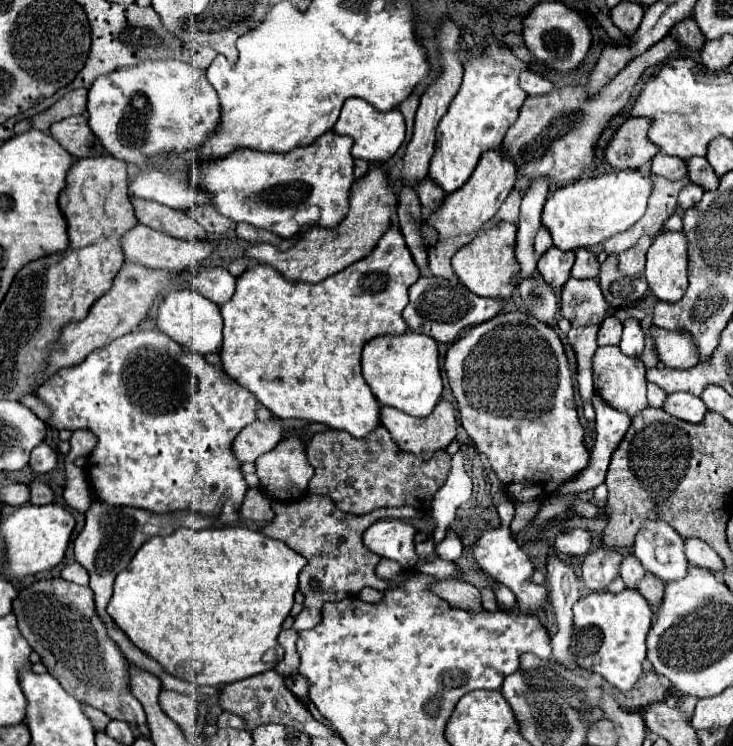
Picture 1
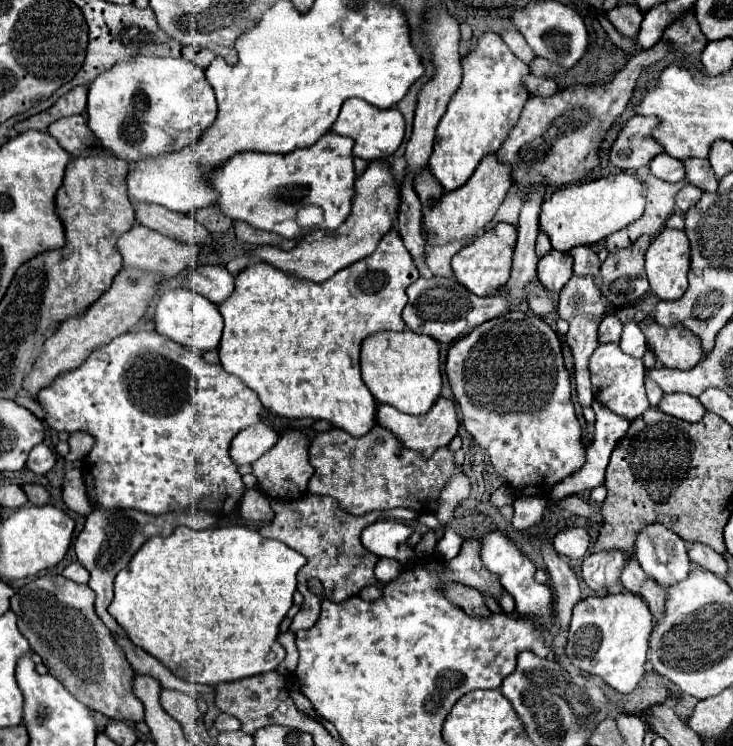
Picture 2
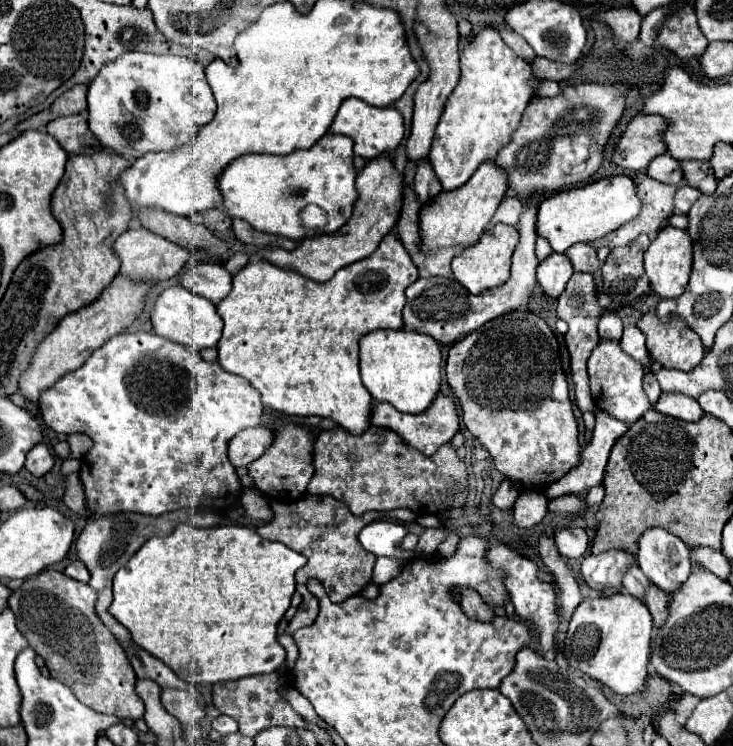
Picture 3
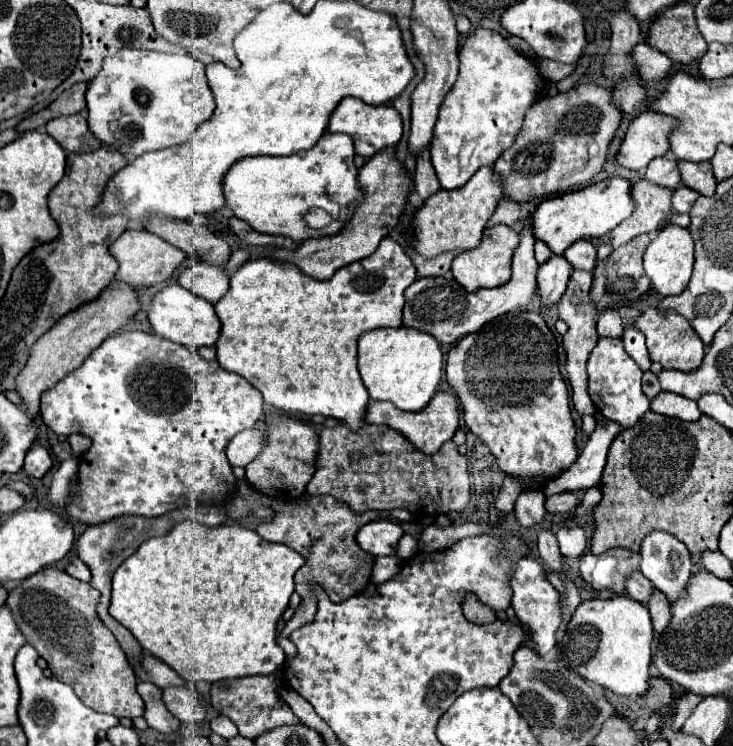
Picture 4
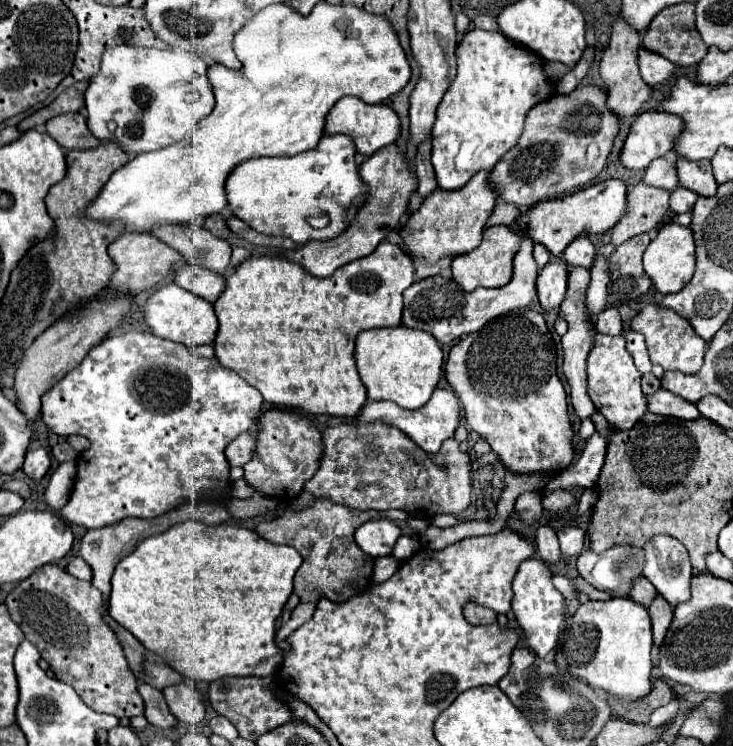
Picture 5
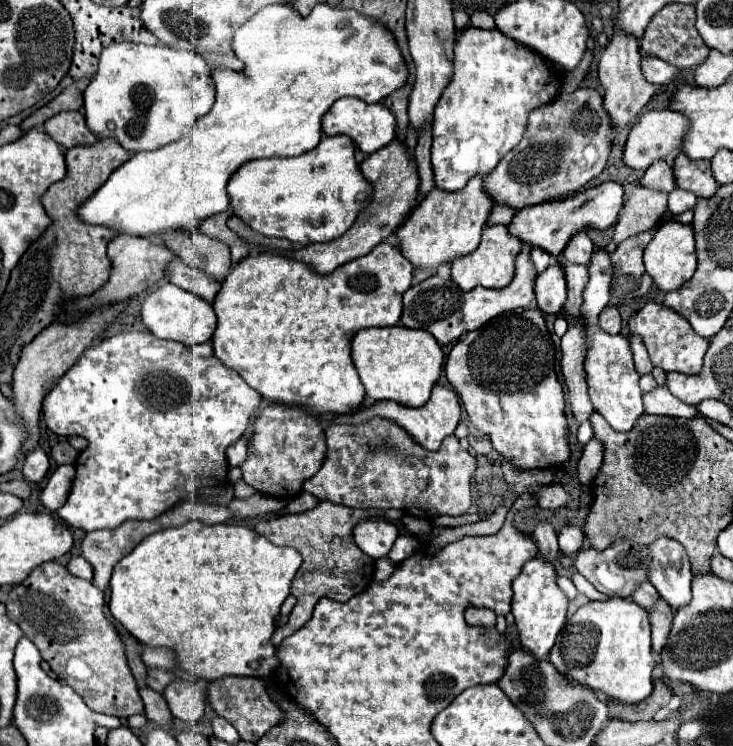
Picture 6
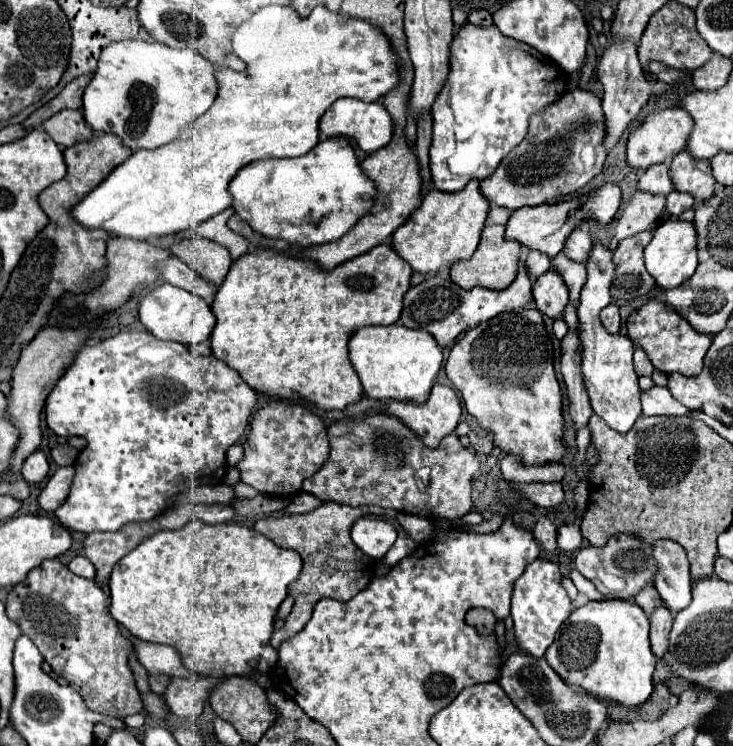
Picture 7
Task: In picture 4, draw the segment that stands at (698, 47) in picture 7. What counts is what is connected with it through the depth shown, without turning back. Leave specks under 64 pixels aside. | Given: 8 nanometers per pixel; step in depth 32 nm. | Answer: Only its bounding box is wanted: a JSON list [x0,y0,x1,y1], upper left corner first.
[646,3,706,64]

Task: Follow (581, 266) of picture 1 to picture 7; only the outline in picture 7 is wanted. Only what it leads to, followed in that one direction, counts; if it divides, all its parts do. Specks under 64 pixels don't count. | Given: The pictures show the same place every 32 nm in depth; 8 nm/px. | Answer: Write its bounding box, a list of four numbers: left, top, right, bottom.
[562,226,592,262]

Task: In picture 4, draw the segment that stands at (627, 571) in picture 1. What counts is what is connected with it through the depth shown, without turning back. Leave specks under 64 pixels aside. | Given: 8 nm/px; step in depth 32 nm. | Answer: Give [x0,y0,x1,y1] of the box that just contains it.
[628,572,654,604]

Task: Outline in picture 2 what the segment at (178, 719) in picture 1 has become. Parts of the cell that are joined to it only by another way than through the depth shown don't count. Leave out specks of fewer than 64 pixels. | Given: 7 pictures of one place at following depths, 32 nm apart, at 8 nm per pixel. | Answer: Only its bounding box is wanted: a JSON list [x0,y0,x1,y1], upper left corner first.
[160,690,202,726]

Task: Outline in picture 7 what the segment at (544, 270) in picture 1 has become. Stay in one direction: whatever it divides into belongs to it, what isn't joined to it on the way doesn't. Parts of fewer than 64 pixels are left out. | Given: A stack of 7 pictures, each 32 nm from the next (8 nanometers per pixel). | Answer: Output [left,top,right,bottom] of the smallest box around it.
[532,270,568,320]

